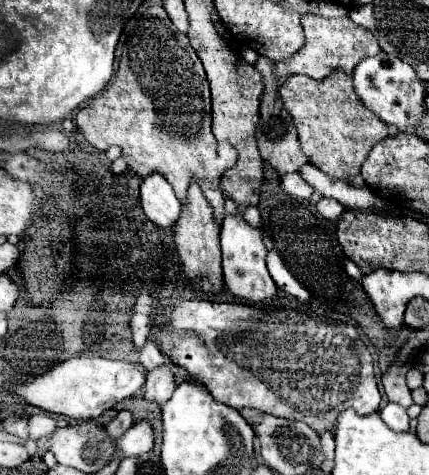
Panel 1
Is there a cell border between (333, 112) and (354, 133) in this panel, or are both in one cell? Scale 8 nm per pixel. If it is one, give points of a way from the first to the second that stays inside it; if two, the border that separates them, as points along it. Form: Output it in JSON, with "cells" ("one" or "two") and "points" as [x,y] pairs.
{"cells":"one","points":[[340,127]]}

